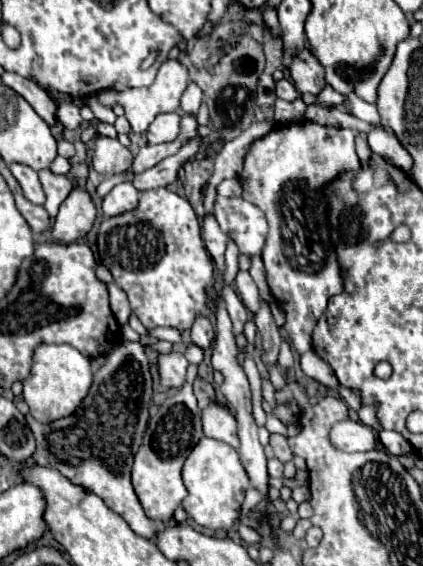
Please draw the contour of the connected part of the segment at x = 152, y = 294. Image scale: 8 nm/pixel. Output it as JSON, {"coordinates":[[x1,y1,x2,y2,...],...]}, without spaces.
{"coordinates":[[158,188,140,194,140,204,134,212,124,212,114,218,106,218,98,230,98,254,102,264,112,272,116,286,120,286,130,300,132,312,146,328,170,326,180,332,188,330,196,314,212,316,208,290,214,286,214,264,204,250,200,238,200,222,188,200,182,196]]}

